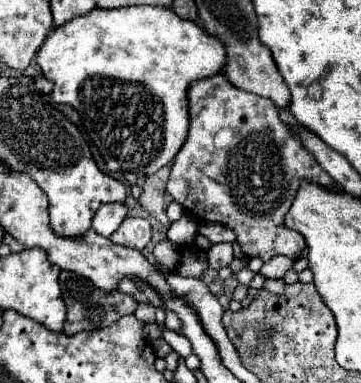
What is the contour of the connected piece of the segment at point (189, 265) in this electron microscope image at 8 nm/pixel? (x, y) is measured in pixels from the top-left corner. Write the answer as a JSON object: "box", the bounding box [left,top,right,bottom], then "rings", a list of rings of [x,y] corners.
{"box":[176,243,208,279],"rings":[[[188,243],[188,245],[178,245],[178,253],[180,253],[180,261],[176,265],[176,273],[182,277],[200,279],[204,275],[204,271],[208,269],[206,251],[196,247],[194,243]]]}

